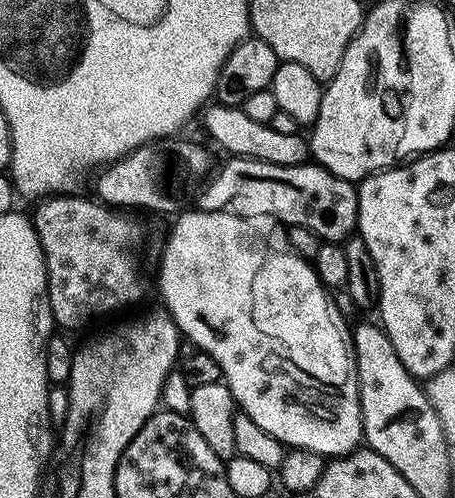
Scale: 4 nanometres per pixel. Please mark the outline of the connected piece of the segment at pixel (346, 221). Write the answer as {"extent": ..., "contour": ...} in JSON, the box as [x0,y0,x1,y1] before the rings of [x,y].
{"extent":[197,158,358,243],"contour":[[[251,158],[225,159],[222,167],[215,169],[204,185],[197,191],[197,209],[200,210],[227,210],[230,214],[238,214],[241,218],[257,218],[266,214],[277,220],[283,227],[293,228],[303,226],[310,230],[323,243],[345,243],[344,240],[358,229],[358,187],[355,183],[344,180],[324,167],[317,164],[303,164],[301,166],[281,166],[268,164]]]}

